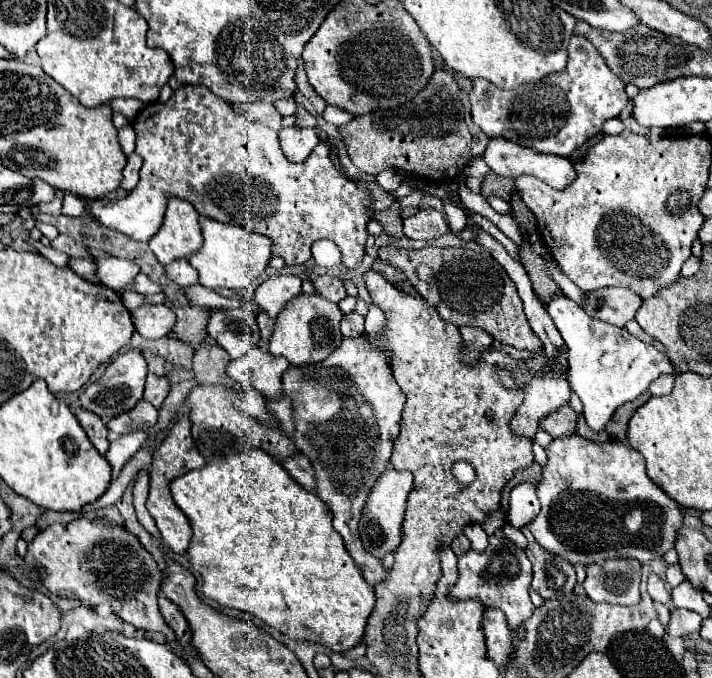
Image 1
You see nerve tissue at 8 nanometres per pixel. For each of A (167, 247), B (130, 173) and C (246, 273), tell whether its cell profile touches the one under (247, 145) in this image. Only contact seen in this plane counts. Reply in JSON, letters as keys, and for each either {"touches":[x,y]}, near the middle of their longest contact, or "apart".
{"A":{"touches":[165,210]},"B":{"touches":[139,169]},"C":{"touches":[243,227]}}

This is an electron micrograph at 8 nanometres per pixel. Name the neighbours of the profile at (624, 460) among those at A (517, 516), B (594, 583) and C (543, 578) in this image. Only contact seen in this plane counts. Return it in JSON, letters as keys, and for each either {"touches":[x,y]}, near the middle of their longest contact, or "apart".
{"A":{"touches":[539,503]},"B":{"touches":[614,559]},"C":{"touches":[546,549]}}

